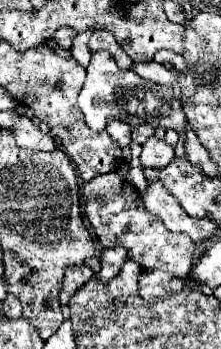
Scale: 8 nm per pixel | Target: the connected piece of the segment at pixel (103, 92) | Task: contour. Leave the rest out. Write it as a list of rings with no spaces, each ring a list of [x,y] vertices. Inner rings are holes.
[[[93,57],[91,65],[87,67],[87,79],[79,93],[79,109],[85,115],[87,125],[93,131],[103,131],[109,119],[121,119],[125,123],[141,123],[149,121],[153,127],[165,127],[165,129],[183,129],[185,115],[181,109],[181,103],[175,99],[171,87],[161,87],[151,81],[145,81],[133,71],[121,71],[111,69],[111,59],[107,57],[107,63],[101,63],[103,57]]]

